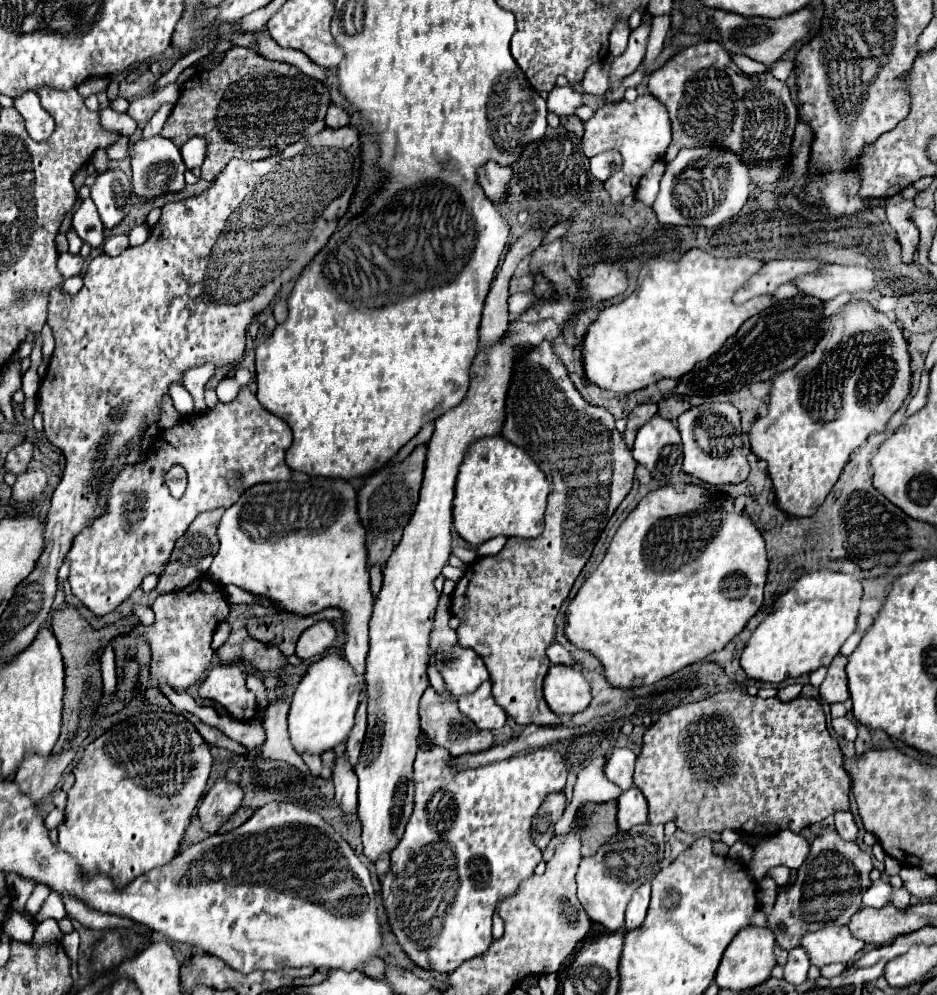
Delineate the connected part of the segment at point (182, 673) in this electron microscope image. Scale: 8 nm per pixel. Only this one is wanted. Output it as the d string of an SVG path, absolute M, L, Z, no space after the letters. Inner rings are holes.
M200 577L192 585L174 593L160 595L152 605L156 623L152 627L138 625L132 629L132 637L146 637L152 649L150 685L158 687L160 677L166 679L174 689L188 689L190 685L198 683L210 669L210 659L214 655L210 649L212 633L216 631L218 623L228 617L228 609L230 603L226 601L222 587L218 587L208 577Z

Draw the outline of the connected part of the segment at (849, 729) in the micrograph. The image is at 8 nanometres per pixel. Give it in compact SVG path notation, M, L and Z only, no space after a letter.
M840 717L840 719L832 719L832 727L836 731L836 735L848 739L848 741L854 741L856 739L856 725L854 721L850 721L848 717Z

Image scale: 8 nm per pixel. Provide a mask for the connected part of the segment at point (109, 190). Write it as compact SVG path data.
M118 167L98 173L90 191L90 197L96 203L106 229L118 225L132 209L132 185L130 179Z

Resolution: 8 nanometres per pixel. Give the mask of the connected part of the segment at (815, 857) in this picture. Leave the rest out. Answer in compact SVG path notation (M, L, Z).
M822 831L810 843L810 853L802 867L796 871L792 885L778 893L776 905L768 915L768 927L772 929L776 943L790 951L800 945L800 937L806 931L816 931L830 925L848 925L850 917L860 909L864 891L868 889L872 857L862 851L854 841L844 841L836 831Z

